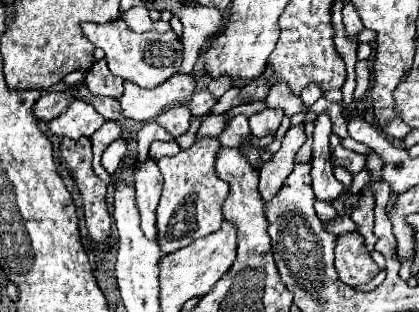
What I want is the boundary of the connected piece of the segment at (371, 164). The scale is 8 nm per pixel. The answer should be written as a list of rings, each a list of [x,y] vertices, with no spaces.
[[[371,152],[371,154],[367,156],[367,170],[373,172],[373,178],[371,178],[371,180],[381,180],[381,168],[383,168],[381,156],[375,154],[375,152]]]

